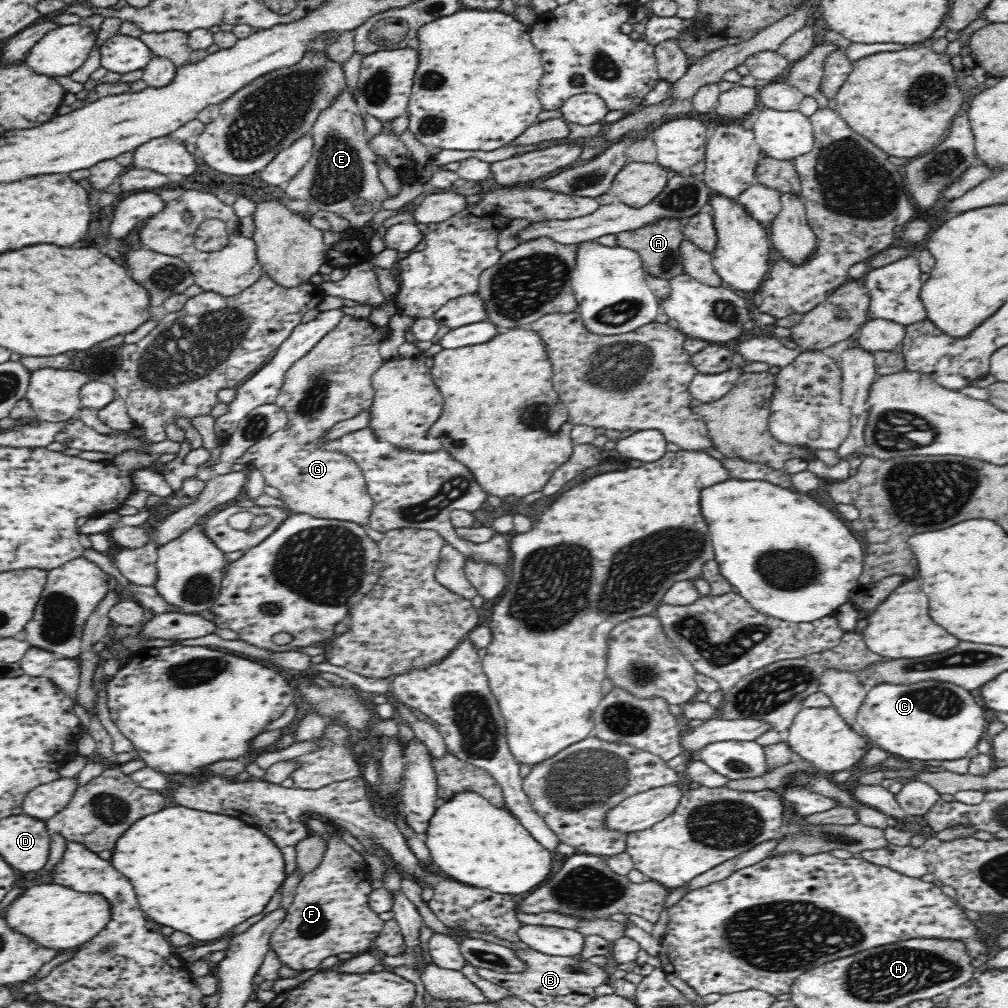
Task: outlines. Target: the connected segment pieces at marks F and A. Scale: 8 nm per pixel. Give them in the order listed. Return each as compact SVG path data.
M334 828L330 833L322 862L312 872L301 876L294 902L289 906L284 922L276 928L270 939L271 948L276 951L282 963L289 964L294 970L316 969L328 956L336 956L340 952L364 953L372 946L372 940L377 938L385 924L368 905L368 896L373 889L362 855L342 841L339 829Z
M664 217L633 231L619 232L615 244L622 248L632 249L640 255L644 270L654 276L670 280L673 276L684 273L680 244L684 242L685 234L681 231L680 219Z

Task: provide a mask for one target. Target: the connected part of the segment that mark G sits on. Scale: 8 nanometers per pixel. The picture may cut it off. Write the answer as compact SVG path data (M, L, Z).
M343 314L340 322L318 343L314 345L314 348L306 353L306 356L299 358L286 372L284 376L284 385L282 386L280 395L276 398L276 406L282 408L286 415L288 416L288 425L278 432L271 434L268 438L260 440L260 442L251 446L251 448L237 461L237 464L245 465L247 468L258 468L263 472L264 478L266 479L266 484L268 486L274 486L280 491L280 499L283 500L284 504L288 506L288 509L293 513L298 514L308 514L310 516L315 516L316 518L324 518L329 520L344 520L346 522L354 522L360 524L361 526L368 529L369 526L369 516L372 512L373 500L369 495L367 489L367 482L365 481L363 472L360 466L356 463L356 460L348 457L348 454L337 450L336 448L327 448L328 442L330 440L326 439L326 434L330 431L336 424L342 423L343 421L349 420L360 414L363 410L368 410L372 407L373 399L375 396L375 389L373 388L372 376L384 366L385 359L380 355L380 344L388 337L388 333L383 327L378 327L372 323L369 319L356 317L354 315Z

